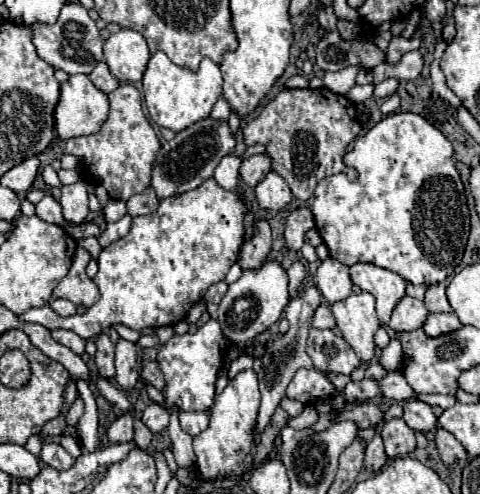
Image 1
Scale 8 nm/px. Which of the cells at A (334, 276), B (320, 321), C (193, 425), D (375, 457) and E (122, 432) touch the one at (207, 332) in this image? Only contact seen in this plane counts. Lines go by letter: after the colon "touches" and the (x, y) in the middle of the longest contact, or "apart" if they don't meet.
A: apart
B: apart
C: touches (194, 411)
D: apart
E: apart

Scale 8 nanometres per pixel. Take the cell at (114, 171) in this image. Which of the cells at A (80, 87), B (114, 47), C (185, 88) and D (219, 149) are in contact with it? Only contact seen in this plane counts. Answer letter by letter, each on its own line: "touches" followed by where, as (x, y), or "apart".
A: touches (100, 126)
B: touches (129, 82)
C: touches (144, 106)
D: touches (152, 166)

